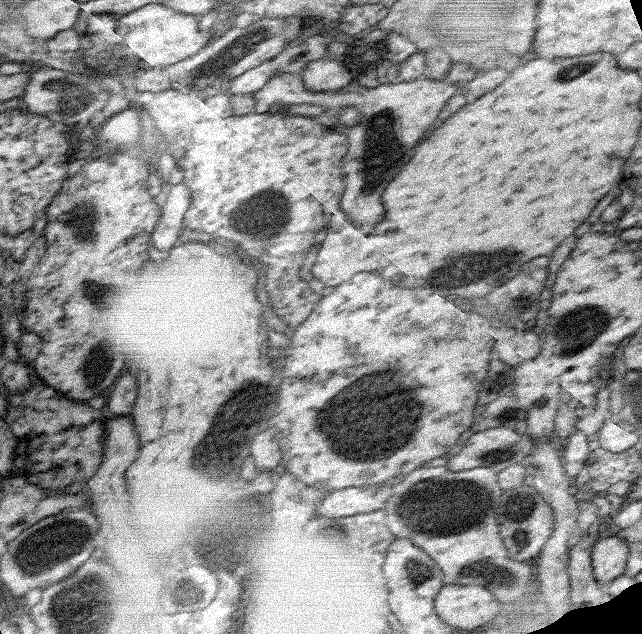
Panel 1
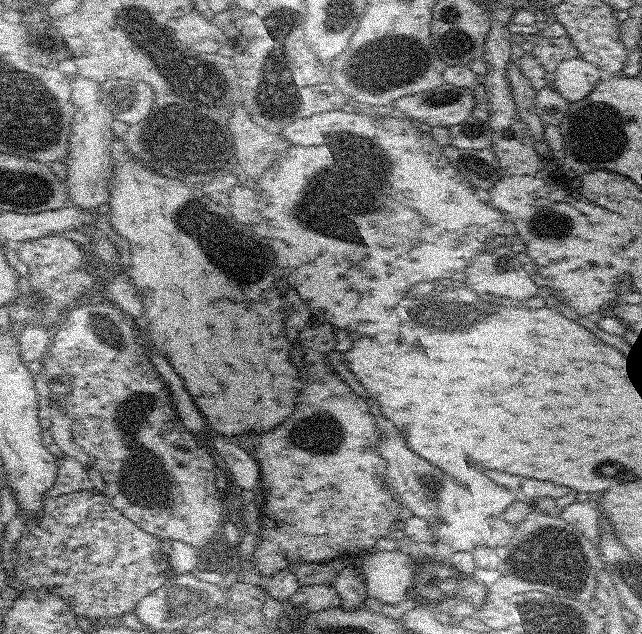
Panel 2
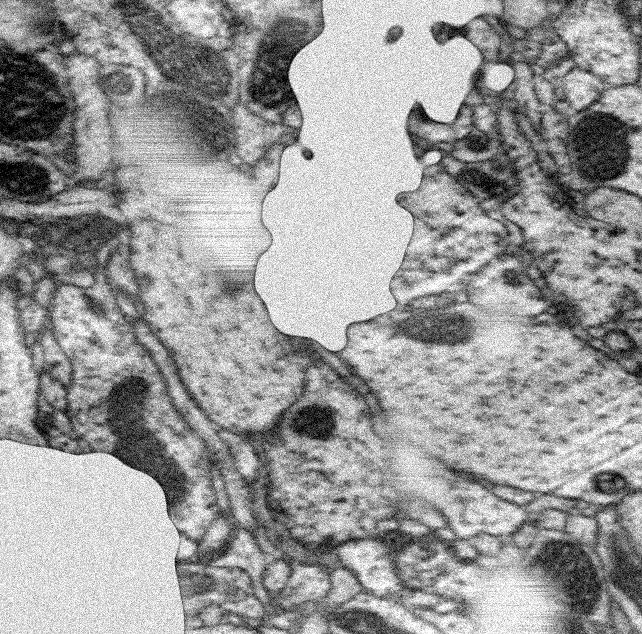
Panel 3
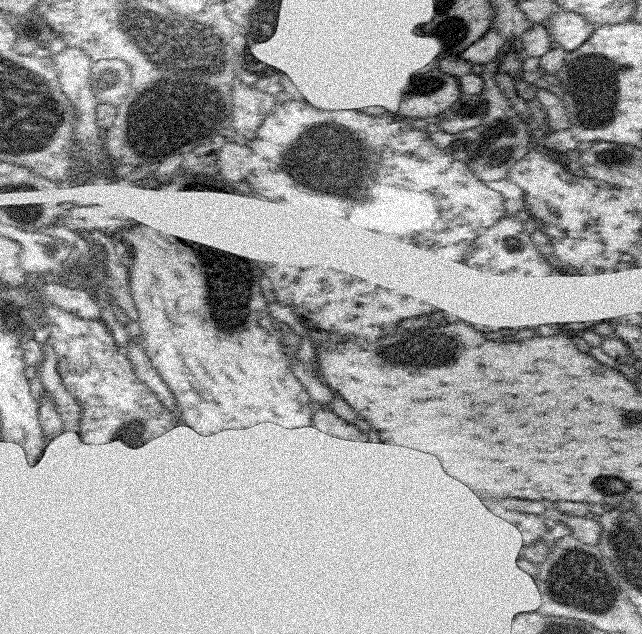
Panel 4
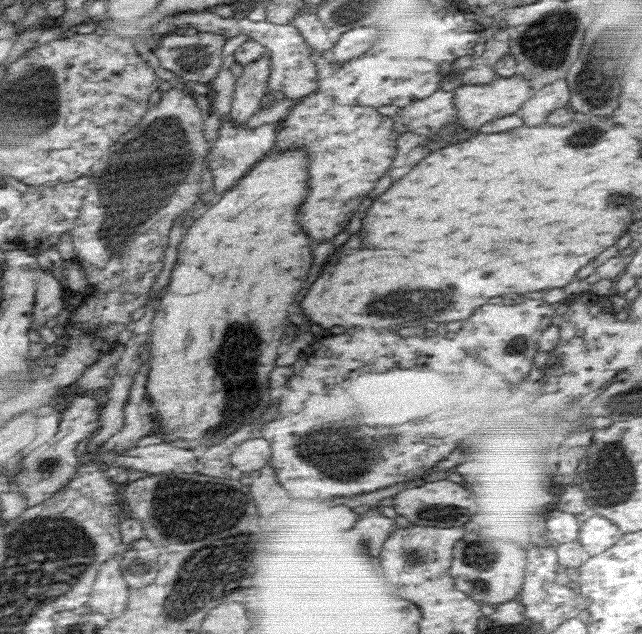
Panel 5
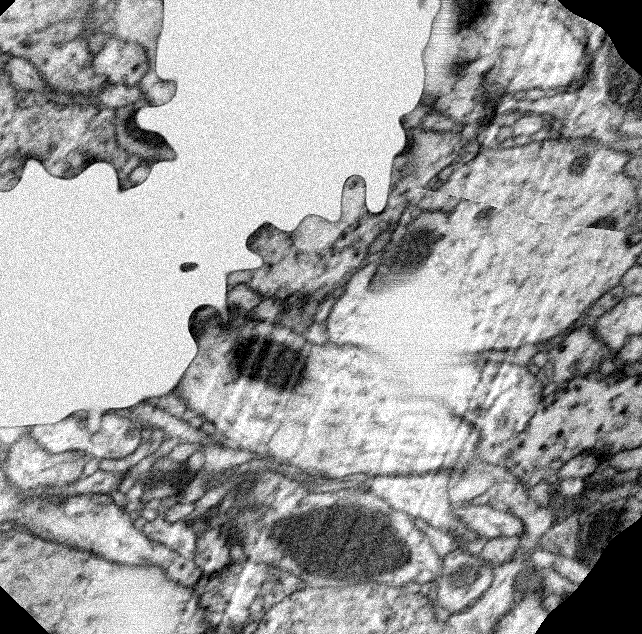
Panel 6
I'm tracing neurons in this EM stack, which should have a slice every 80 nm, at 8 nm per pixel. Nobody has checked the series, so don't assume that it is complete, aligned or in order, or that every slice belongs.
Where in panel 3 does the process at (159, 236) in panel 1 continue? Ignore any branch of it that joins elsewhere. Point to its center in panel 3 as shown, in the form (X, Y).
(246, 460)

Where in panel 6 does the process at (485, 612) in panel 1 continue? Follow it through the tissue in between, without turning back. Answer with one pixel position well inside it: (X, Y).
(120, 62)

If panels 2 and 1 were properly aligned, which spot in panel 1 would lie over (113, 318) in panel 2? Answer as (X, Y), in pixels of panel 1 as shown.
(106, 386)

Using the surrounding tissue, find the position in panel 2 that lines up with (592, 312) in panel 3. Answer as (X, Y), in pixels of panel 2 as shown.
(587, 297)

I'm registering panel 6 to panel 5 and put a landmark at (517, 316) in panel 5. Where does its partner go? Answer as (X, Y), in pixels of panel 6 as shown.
(428, 165)

